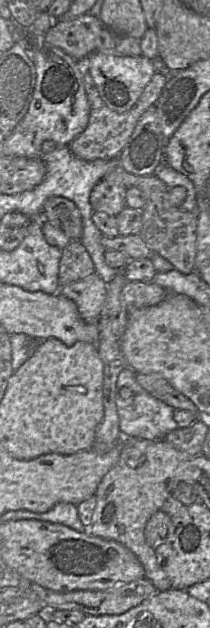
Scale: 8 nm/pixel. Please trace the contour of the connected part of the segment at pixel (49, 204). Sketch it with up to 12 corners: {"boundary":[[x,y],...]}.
{"boundary":[[56,196],[43,206],[50,222],[71,240],[80,240],[78,207]]}

